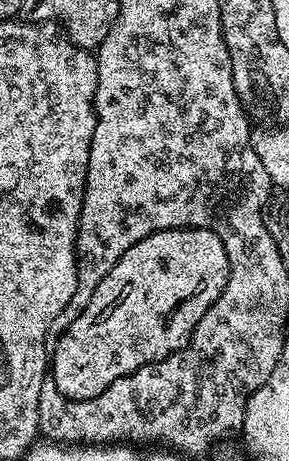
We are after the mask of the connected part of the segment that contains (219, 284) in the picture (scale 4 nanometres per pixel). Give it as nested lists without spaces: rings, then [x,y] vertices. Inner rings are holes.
[[[178,227],[177,229],[169,229],[168,231],[158,231],[141,241],[137,241],[137,245],[133,245],[133,249],[126,251],[121,257],[121,261],[117,261],[117,265],[113,265],[113,269],[109,269],[109,273],[103,278],[101,285],[97,285],[97,289],[93,293],[89,305],[81,313],[81,317],[77,317],[77,321],[73,321],[73,325],[69,325],[67,332],[53,344],[53,350],[49,355],[50,382],[55,382],[55,387],[63,394],[60,396],[64,400],[98,400],[99,395],[105,393],[105,389],[109,389],[109,385],[113,385],[113,381],[124,379],[126,375],[134,375],[137,369],[141,369],[150,363],[159,363],[165,357],[172,355],[174,351],[181,350],[190,341],[197,321],[201,321],[201,317],[205,317],[205,313],[209,308],[219,300],[219,294],[225,289],[228,277],[229,261],[225,253],[225,245],[221,241],[221,237],[217,237],[217,233],[213,233],[204,227]]]

